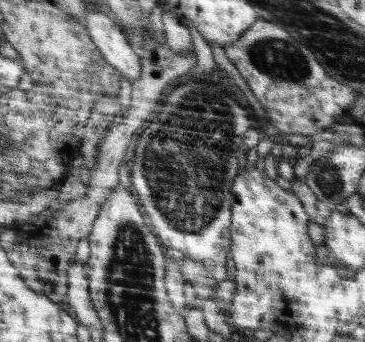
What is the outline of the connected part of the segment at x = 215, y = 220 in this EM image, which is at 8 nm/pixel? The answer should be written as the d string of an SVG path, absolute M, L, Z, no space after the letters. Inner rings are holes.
M211 78L188 79L187 82L180 84L163 100L155 120L143 130L131 162L132 188L164 246L175 248L179 256L203 262L211 276L221 282L231 276L227 256L231 256L231 244L234 243L231 236L231 186L239 170L237 154L243 136L255 128L255 116L251 116L251 108L247 108L231 88L217 86Z

